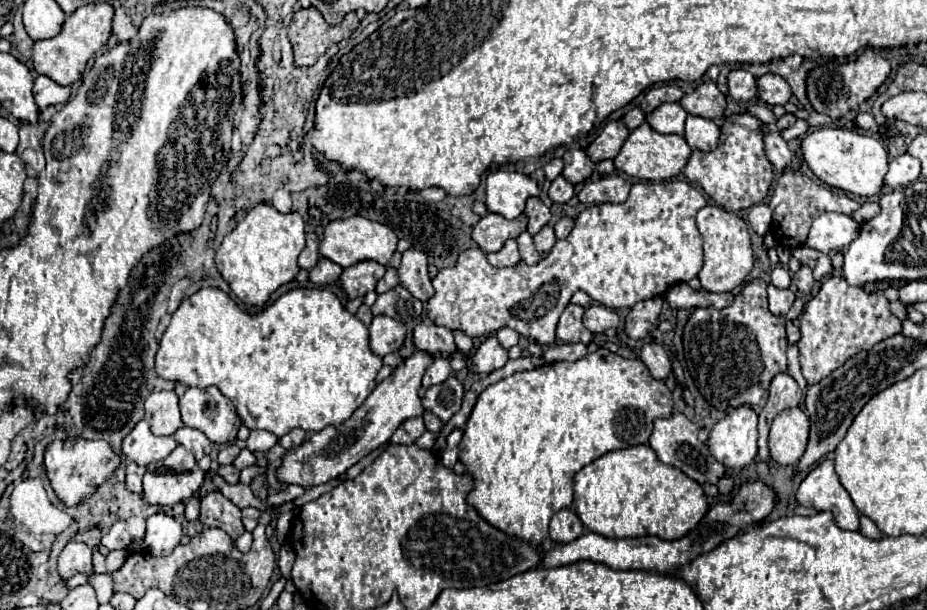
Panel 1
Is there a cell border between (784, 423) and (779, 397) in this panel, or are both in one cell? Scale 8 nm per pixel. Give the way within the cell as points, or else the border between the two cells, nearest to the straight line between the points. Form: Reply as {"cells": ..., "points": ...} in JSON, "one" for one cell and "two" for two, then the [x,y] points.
{"cells":"two","points":[[769,458],[767,440],[772,421],[784,409],[798,406]]}

